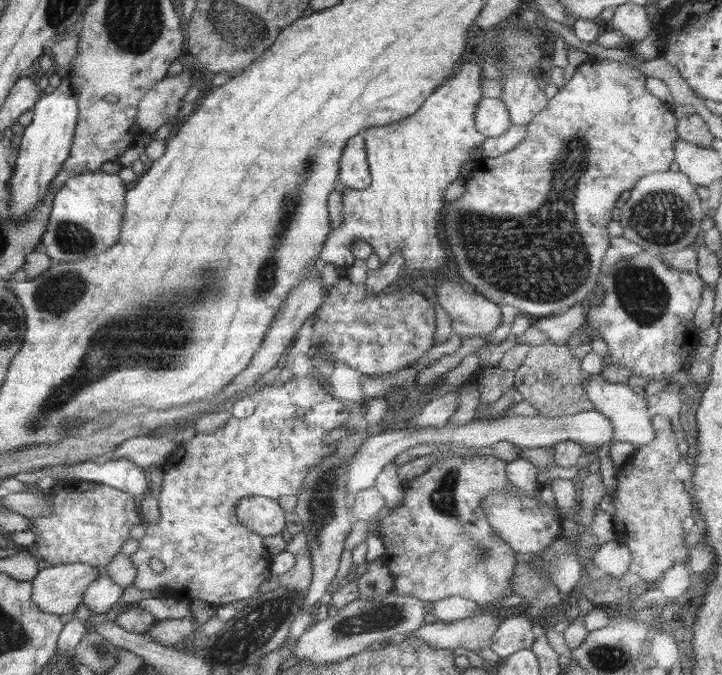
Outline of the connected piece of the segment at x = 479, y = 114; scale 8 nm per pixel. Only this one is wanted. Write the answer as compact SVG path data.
M492 90L486 92L476 107L475 126L485 137L504 134L512 125L509 110L504 101Z

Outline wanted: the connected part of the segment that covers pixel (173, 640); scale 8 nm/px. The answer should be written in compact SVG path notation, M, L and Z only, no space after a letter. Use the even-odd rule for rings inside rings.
M192 618L164 619L155 621L144 633L153 642L166 647L174 647L182 642L183 638L196 633L196 623Z

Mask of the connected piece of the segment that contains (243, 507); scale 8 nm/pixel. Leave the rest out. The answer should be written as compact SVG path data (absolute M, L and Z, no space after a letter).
M246 496L236 506L236 514L246 528L260 536L280 535L287 527L284 511L276 499L266 496Z

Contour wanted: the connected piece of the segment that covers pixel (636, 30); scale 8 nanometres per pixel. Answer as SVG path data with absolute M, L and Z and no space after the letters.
M626 3L618 5L608 25L610 30L623 36L629 36L633 43L644 40L652 33L654 26L644 7L639 4Z

